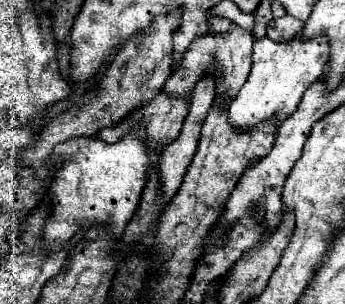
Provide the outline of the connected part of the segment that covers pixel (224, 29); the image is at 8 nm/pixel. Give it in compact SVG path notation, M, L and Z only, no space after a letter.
M214 16L210 20L210 34L206 38L200 38L196 40L188 52L184 54L184 60L182 60L182 66L166 80L162 92L172 96L172 98L188 98L190 92L194 90L196 82L200 78L204 78L208 72L210 76L214 78L216 82L216 98L220 98L220 108L228 108L230 102L232 102L232 96L238 94L240 86L246 82L248 78L248 72L250 72L250 66L252 66L252 44L254 44L254 38L252 38L252 32L240 28L238 24L226 20L226 18L218 18Z

